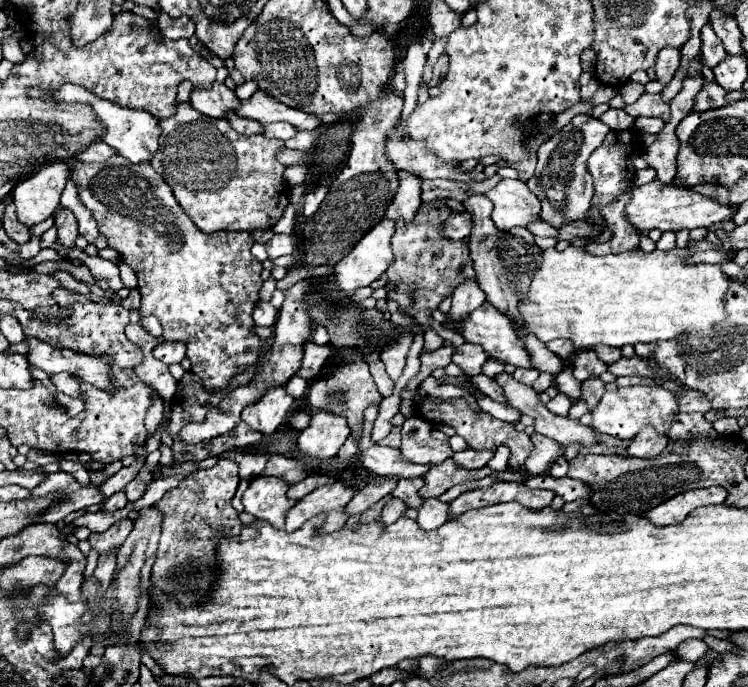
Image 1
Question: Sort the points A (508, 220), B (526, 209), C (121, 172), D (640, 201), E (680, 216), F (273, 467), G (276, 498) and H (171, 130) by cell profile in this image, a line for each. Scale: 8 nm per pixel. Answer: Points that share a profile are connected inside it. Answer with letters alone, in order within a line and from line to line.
A B
C
D E
F
G
H

